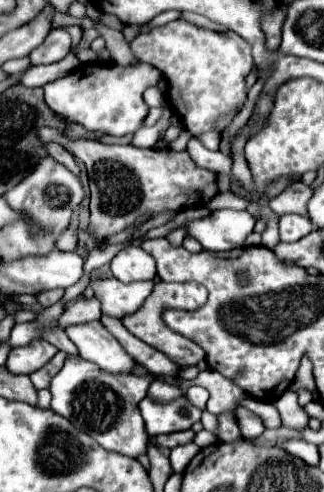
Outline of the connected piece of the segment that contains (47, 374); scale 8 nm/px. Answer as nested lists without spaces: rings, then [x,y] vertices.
[[[59,351],[49,363],[45,363],[41,369],[33,371],[29,377],[31,377],[35,389],[45,389],[45,387],[49,387],[51,379],[61,371],[61,367],[63,367],[63,363],[67,361],[67,357],[69,357],[69,355],[65,355],[63,351]]]

